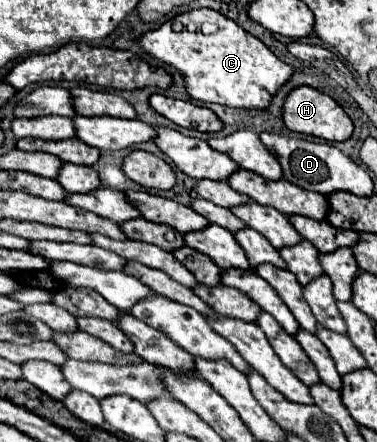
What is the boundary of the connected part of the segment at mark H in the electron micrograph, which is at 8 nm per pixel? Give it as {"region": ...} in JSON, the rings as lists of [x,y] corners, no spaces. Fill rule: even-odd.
{"region":[[[300,86],[290,92],[290,96],[284,102],[284,122],[294,132],[324,138],[328,142],[344,142],[352,136],[352,130],[354,130],[354,124],[348,118],[348,114],[328,94],[318,92],[310,86]]]}

